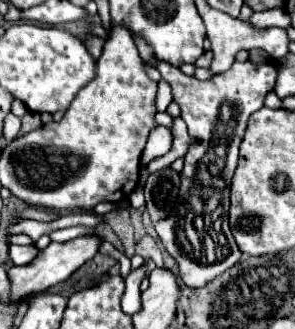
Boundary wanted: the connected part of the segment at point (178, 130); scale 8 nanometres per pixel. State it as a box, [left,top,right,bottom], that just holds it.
[141,118,193,182]

